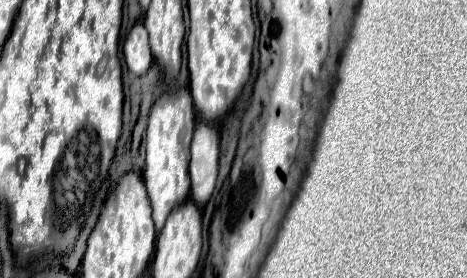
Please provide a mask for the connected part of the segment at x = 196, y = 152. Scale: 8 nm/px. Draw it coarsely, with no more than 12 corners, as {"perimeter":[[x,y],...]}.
{"perimeter":[[198,120],[190,148],[190,196],[204,206],[218,176],[218,130]]}

